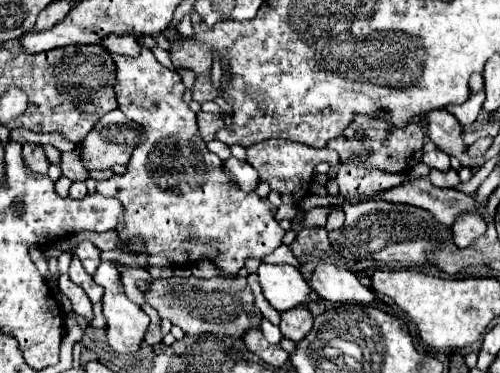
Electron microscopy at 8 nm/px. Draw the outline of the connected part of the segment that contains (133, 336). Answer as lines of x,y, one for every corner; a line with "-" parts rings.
100,263
100,267
94,273
94,281
104,287
104,317
108,321
108,327
106,327
108,345
118,353
136,353
140,349
140,345
144,341
144,333
150,325
148,315
126,297
124,285
120,281
120,275
118,275
114,263

